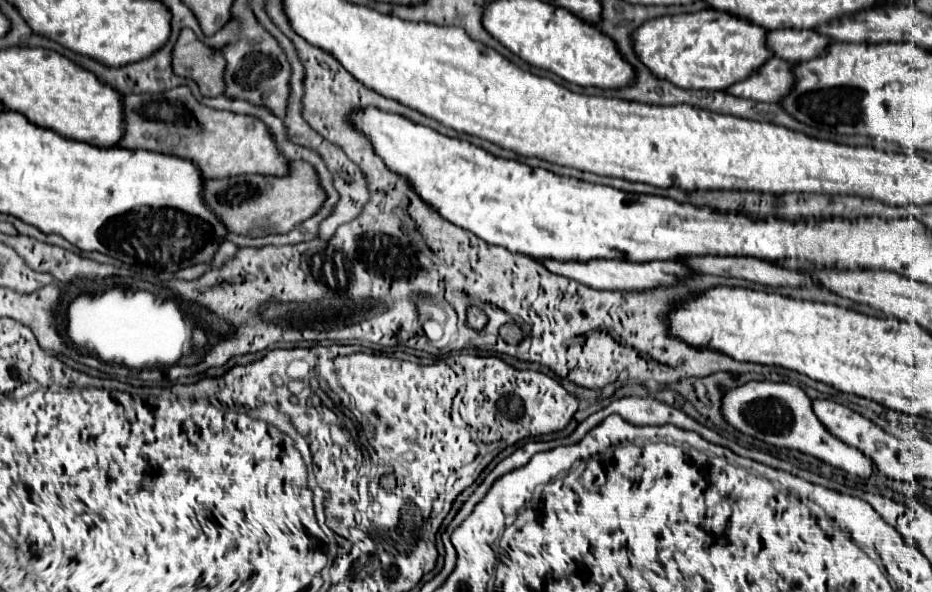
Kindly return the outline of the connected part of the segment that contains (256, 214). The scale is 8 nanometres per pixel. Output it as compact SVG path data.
M293 161L291 173L285 177L237 175L227 179L205 181L203 197L231 233L241 233L249 237L289 233L295 225L315 215L327 199L323 187L319 185L319 175L315 167L307 161Z

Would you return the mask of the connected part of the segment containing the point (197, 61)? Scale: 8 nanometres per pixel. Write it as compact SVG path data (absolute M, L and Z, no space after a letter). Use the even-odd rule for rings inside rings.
M183 29L173 51L173 71L197 81L205 97L217 97L225 89L225 57L207 47L191 29Z

